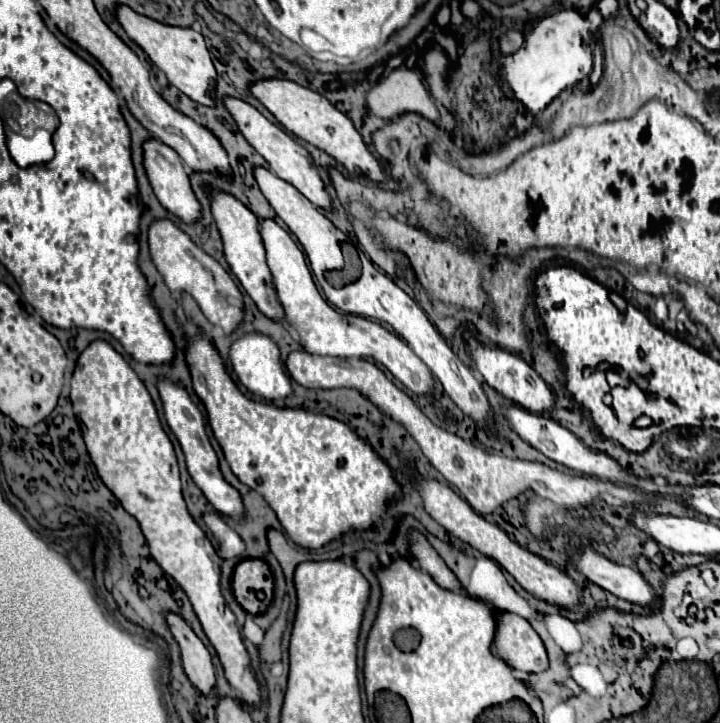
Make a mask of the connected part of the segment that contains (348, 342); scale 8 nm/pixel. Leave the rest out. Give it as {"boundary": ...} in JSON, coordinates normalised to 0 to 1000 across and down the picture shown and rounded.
{"boundary":[[[363,304],[360,321],[365,326],[365,337],[371,346],[371,365],[379,379],[379,393],[385,398],[388,415],[396,429],[396,443],[410,454],[415,462],[415,473],[424,487],[443,490],[443,492],[471,492],[471,495],[521,495],[529,501],[551,526],[563,531],[579,548],[601,545],[604,542],[604,523],[601,515],[565,481],[565,473],[546,459],[540,459],[526,445],[496,434],[476,434],[465,429],[440,401],[435,379],[426,368],[424,351],[415,346],[410,332],[399,318],[393,318],[382,304]]]}

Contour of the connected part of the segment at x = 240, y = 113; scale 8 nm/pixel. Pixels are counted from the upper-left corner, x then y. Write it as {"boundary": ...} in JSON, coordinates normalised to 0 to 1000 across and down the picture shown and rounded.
{"boundary":[[[313,133],[313,149],[321,155],[324,166],[329,169],[335,185],[340,188],[340,194],[374,224],[374,232],[388,243],[393,246],[396,252],[407,254],[421,271],[426,271],[438,285],[446,285],[446,288],[460,288],[460,274],[457,268],[451,266],[451,257],[449,257],[449,249],[443,246],[443,238],[440,232],[435,230],[432,219],[429,219],[429,210],[415,199],[410,196],[393,177],[388,177],[385,172],[379,172],[376,166],[371,166],[354,147],[343,144],[340,138],[332,138],[332,136],[324,136],[324,133]]]}

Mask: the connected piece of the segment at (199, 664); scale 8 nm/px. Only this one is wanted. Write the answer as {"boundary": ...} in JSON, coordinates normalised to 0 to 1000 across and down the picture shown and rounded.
{"boundary":[[[240,846],[229,849],[229,860],[249,891],[251,899],[251,918],[271,952],[276,952],[282,960],[296,957],[299,952],[299,927],[293,916],[293,905],[285,896],[285,891],[271,880],[271,874],[260,866],[260,860]]]}

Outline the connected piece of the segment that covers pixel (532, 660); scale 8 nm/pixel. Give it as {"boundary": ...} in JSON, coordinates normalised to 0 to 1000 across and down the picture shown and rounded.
{"boundary":[[[690,846],[688,858],[690,869],[682,888],[685,907],[693,907],[724,929],[751,929],[763,921],[757,893],[729,855],[713,846]]]}

